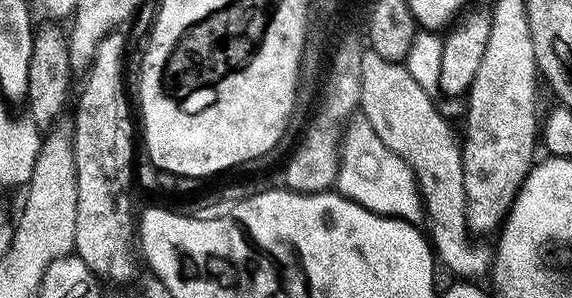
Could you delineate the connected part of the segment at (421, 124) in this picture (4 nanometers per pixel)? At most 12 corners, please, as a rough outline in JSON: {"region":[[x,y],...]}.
{"region":[[365,51],[359,111],[419,185],[453,277],[489,275],[468,231],[458,132],[403,63]]}

